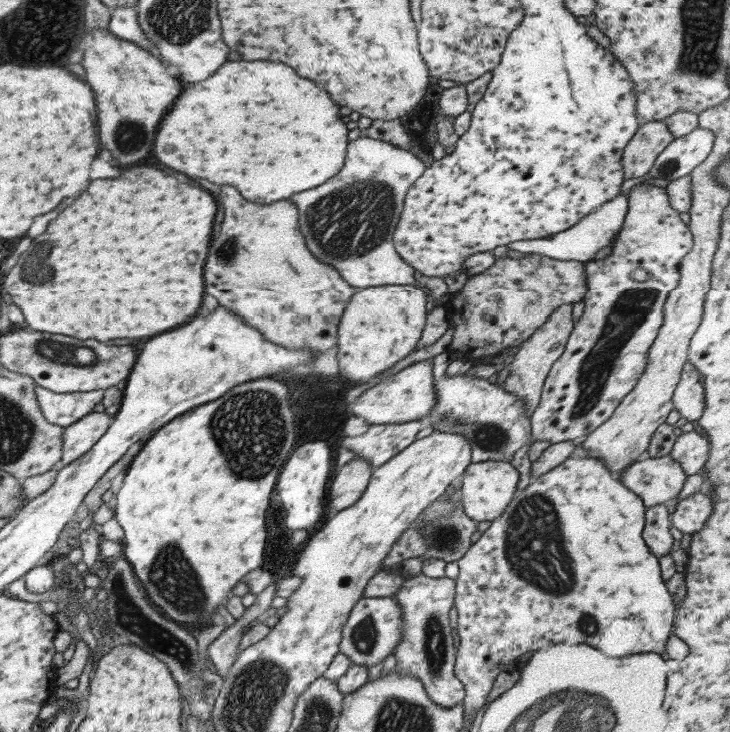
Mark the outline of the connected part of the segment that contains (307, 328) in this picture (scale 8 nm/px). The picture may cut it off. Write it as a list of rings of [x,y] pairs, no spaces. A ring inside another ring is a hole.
[[[220,186],[220,204],[224,210],[222,232],[212,242],[204,268],[206,292],[212,294],[222,306],[244,320],[244,324],[260,331],[268,342],[288,350],[310,350],[314,360],[333,346],[338,347],[337,330],[342,314],[358,291],[344,281],[334,266],[320,262],[308,250],[307,242],[298,228],[298,210],[290,200],[274,204],[252,204],[240,196],[232,186]]]

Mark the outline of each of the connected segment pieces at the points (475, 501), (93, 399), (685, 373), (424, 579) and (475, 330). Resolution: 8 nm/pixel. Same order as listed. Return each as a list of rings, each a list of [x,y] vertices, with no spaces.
[[[508,461],[471,462],[464,471],[463,487],[461,488],[461,502],[466,516],[478,523],[483,520],[494,521],[518,494],[519,491],[516,488],[518,482],[520,482],[520,473]]]
[[[37,386],[35,393],[46,421],[60,428],[66,428],[92,413],[94,406],[103,399],[105,390],[60,394]]]
[[[690,360],[684,365],[672,402],[682,418],[690,423],[700,421],[705,409],[705,388],[702,376]]]
[[[424,573],[405,578],[395,599],[403,610],[401,639],[394,649],[395,668],[400,674],[416,677],[426,689],[431,701],[452,708],[465,697],[464,685],[455,675],[454,638],[450,627],[450,610],[455,603],[456,581],[446,575],[430,578]]]
[[[528,253],[530,257],[524,259],[513,259],[510,257],[504,257],[504,259],[496,260],[495,264],[492,265],[489,269],[484,270],[484,272],[476,274],[472,279],[467,280],[466,284],[462,290],[451,296],[450,300],[446,303],[445,307],[447,309],[447,319],[451,324],[451,327],[454,329],[454,335],[452,337],[451,344],[447,348],[447,352],[450,353],[450,356],[453,360],[465,360],[471,363],[475,362],[478,359],[482,359],[488,356],[498,356],[503,352],[507,351],[508,348],[514,348],[524,344],[525,340],[528,337],[532,336],[536,330],[540,329],[540,326],[543,326],[548,318],[558,309],[558,307],[564,304],[574,305],[575,303],[582,302],[588,292],[588,284],[586,281],[585,268],[583,263],[574,261],[574,260],[556,260],[543,254],[533,254]]]

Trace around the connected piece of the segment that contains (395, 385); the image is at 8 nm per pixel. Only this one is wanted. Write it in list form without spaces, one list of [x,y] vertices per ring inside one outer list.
[[[436,358],[414,362],[393,374],[386,382],[376,383],[373,388],[364,391],[352,402],[354,414],[364,418],[370,425],[404,424],[404,422],[420,421],[421,417],[430,416],[437,401],[433,375],[433,367],[436,364]]]

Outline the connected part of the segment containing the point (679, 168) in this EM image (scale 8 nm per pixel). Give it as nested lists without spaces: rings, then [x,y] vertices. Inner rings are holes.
[[[700,126],[686,136],[675,138],[657,156],[649,175],[672,181],[689,175],[711,153],[714,139],[711,130]]]

